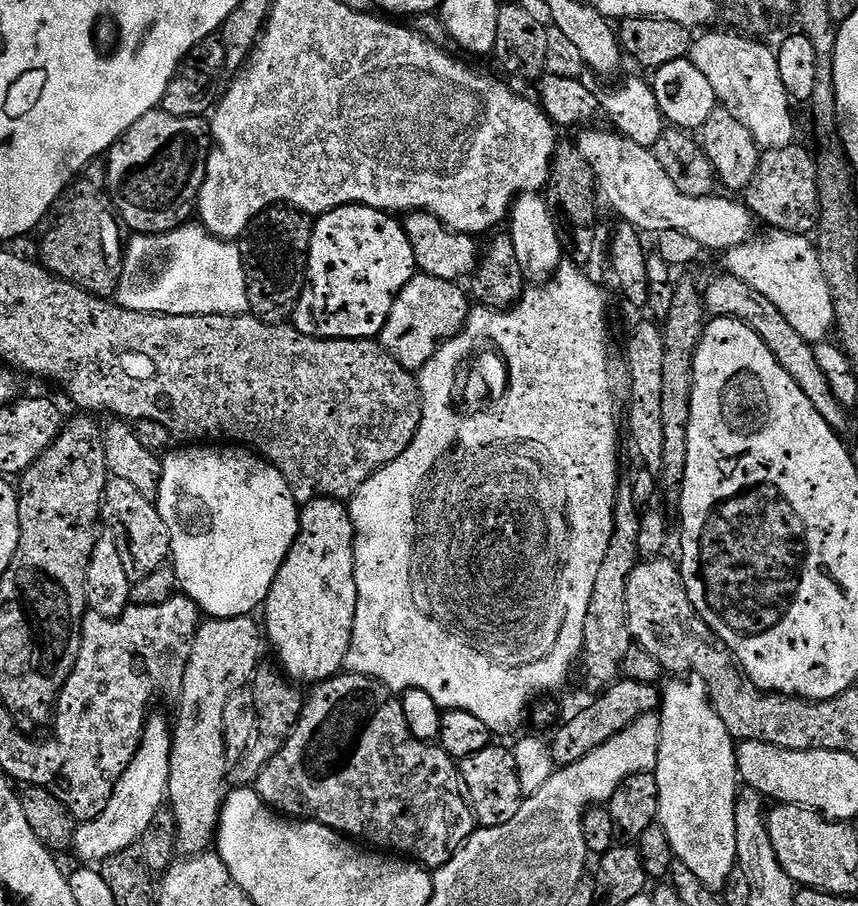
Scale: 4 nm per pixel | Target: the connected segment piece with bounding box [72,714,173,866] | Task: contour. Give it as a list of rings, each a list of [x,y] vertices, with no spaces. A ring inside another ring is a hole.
[[[156,714],[149,715],[147,722],[144,723],[142,742],[130,766],[126,766],[122,778],[118,778],[114,786],[114,794],[110,794],[110,802],[106,802],[106,810],[102,810],[98,818],[83,821],[76,829],[72,848],[80,862],[88,866],[96,866],[101,860],[139,845],[142,834],[146,834],[146,826],[154,822],[154,814],[158,814],[166,804],[172,733],[173,729],[169,721],[164,721]]]

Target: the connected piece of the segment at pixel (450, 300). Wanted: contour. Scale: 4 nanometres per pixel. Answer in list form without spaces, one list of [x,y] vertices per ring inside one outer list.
[[[417,274],[396,296],[390,318],[386,318],[386,326],[382,326],[380,331],[378,343],[406,371],[419,373],[419,368],[426,367],[434,360],[443,341],[451,340],[453,336],[464,331],[470,311],[470,296],[460,287],[459,283],[451,280]]]

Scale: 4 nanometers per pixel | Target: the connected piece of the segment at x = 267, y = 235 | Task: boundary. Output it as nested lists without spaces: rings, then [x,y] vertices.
[[[268,208],[250,222],[238,243],[246,274],[248,312],[263,324],[285,324],[296,315],[296,304],[308,274],[308,251],[314,220],[309,213],[296,208]]]

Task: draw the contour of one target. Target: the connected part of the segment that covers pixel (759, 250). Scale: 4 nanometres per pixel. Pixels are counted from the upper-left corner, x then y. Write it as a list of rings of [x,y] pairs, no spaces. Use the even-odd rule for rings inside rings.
[[[768,230],[765,233],[765,236],[757,235],[746,244],[728,249],[727,275],[740,279],[746,286],[750,286],[750,289],[756,290],[758,294],[772,302],[806,343],[813,346],[825,343],[834,328],[834,302],[830,298],[830,286],[826,286],[826,274],[822,274],[822,262],[818,258],[815,243],[804,234],[779,230]]]

